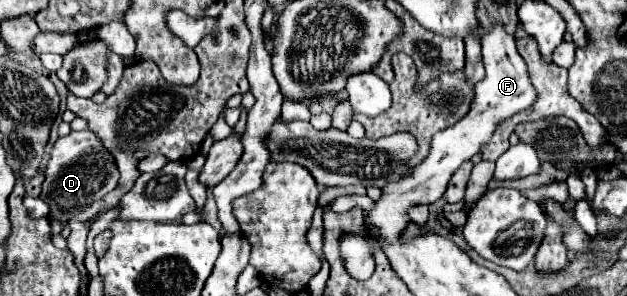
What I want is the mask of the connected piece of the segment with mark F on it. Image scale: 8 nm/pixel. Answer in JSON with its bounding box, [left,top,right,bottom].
[367,23,537,241]

